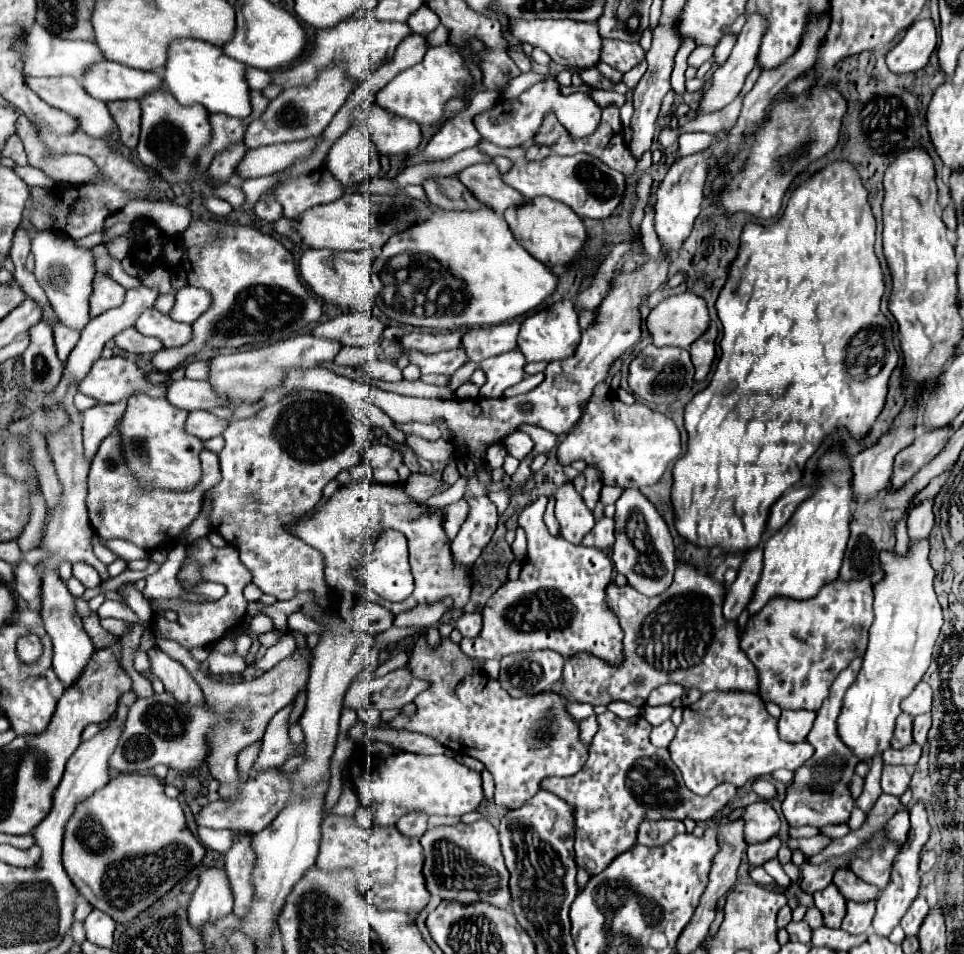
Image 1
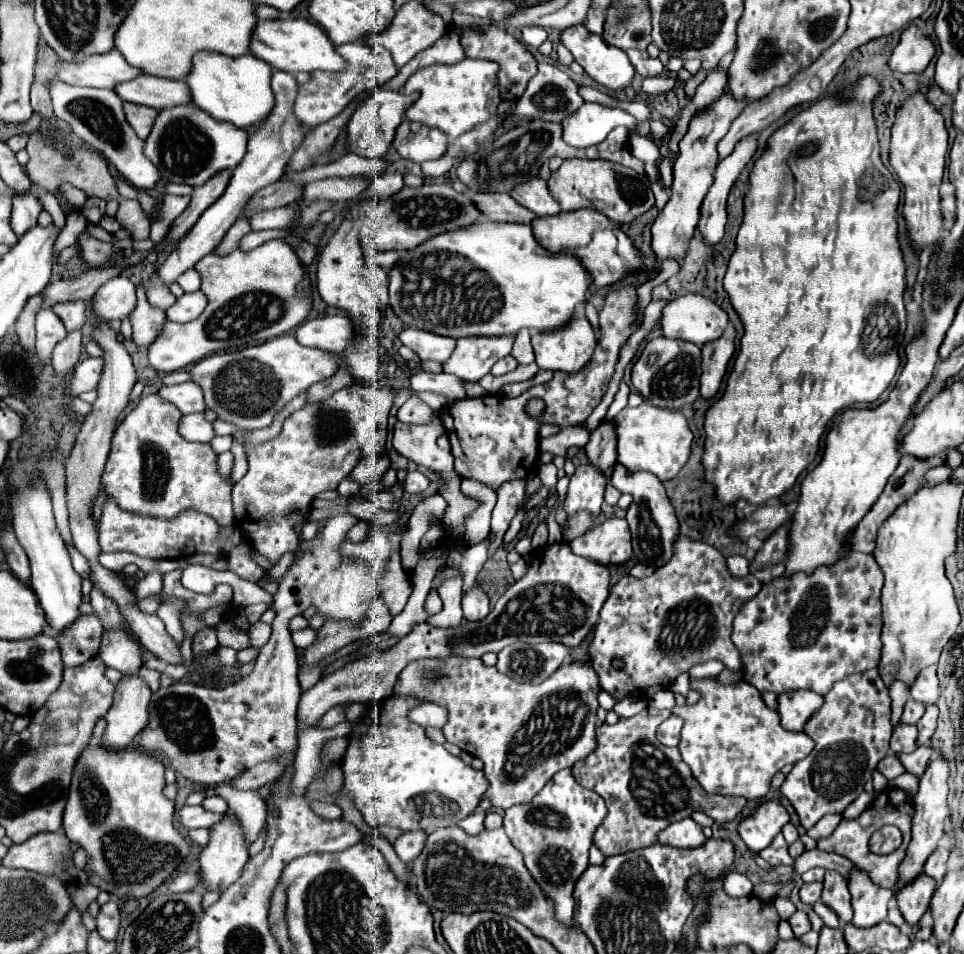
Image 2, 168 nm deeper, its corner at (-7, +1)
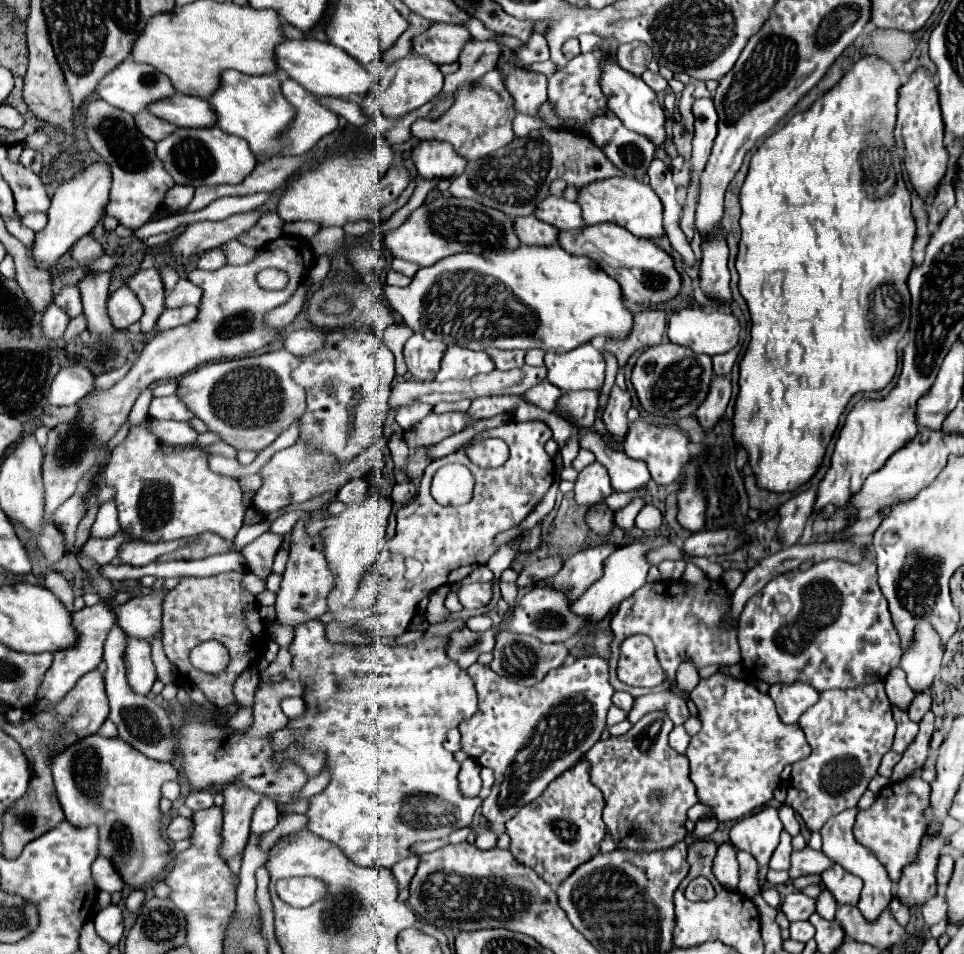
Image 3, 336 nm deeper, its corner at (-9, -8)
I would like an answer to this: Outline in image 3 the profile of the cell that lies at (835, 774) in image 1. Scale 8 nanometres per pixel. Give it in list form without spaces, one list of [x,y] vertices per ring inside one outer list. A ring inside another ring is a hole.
[[[879,680],[863,688],[821,692],[819,702],[799,718],[799,726],[813,752],[793,766],[785,804],[803,818],[811,832],[819,832],[831,816],[857,806],[869,780],[877,774],[883,754],[891,750],[895,720]]]

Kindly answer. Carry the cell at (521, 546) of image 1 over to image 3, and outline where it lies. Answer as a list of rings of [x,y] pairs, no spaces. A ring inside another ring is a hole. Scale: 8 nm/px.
[[[495,578],[489,582],[473,582],[473,584],[463,586],[459,590],[459,600],[463,608],[477,610],[477,608],[489,606],[493,600],[493,586],[495,586]]]

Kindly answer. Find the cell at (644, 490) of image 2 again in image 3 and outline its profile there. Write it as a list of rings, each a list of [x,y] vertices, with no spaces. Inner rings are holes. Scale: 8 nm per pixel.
[[[589,432],[581,438],[581,448],[591,450],[597,456],[597,462],[601,462],[611,478],[611,486],[617,492],[633,492],[641,490],[649,484],[651,474],[641,460],[633,460],[625,456],[621,448],[611,444],[605,436],[599,436],[595,432]]]

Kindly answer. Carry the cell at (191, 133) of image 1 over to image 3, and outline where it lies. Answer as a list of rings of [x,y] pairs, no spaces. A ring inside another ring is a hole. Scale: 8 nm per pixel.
[[[177,128],[171,136],[157,142],[155,154],[163,162],[163,168],[173,176],[175,184],[185,186],[217,186],[217,184],[239,184],[255,168],[255,156],[247,142],[225,134],[223,130],[211,128]],[[195,142],[195,144],[191,144]]]

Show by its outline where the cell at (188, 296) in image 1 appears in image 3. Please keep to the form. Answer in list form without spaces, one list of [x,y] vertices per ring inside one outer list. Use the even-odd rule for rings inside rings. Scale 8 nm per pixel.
[[[183,306],[183,308],[165,310],[161,314],[161,318],[157,320],[157,330],[167,330],[167,328],[181,326],[181,324],[189,324],[191,320],[195,320],[195,316],[197,316],[197,306]]]

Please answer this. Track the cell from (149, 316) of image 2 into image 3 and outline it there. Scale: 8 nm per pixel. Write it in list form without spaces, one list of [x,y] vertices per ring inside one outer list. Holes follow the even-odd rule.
[[[155,268],[149,270],[139,270],[135,276],[131,276],[127,280],[127,286],[137,294],[139,302],[145,308],[145,314],[141,316],[141,332],[143,334],[151,334],[155,332],[155,324],[159,320],[159,316],[165,310],[163,298],[165,298],[165,290],[163,290],[163,282],[161,276]]]

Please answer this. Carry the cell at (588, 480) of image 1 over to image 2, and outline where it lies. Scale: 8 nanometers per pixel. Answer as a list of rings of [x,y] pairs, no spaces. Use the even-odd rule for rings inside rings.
[[[601,421],[599,427],[591,433],[591,441],[585,445],[589,463],[595,467],[601,467],[607,475],[611,475],[613,463],[617,461],[617,433],[615,433],[615,421]]]

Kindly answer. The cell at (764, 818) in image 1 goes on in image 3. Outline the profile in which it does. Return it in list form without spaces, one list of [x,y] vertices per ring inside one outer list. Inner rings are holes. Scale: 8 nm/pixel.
[[[767,806],[751,816],[741,818],[731,828],[733,846],[745,852],[751,852],[757,858],[761,866],[761,878],[765,878],[767,862],[779,844],[781,830],[783,830],[783,824],[779,820],[779,810],[773,806]]]

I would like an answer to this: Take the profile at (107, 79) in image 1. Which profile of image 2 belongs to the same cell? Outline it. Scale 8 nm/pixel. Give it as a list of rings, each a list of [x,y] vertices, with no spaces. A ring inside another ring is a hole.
[[[139,75],[129,83],[121,83],[121,87],[115,87],[115,91],[123,101],[149,105],[157,111],[185,105],[191,101],[191,93],[185,81],[163,79],[153,75]]]

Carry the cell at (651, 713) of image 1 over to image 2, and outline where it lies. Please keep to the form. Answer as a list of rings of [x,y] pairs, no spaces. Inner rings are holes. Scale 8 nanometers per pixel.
[[[715,677],[691,679],[689,683],[701,699],[693,707],[673,709],[685,719],[679,751],[707,793],[739,795],[751,801],[763,799],[771,789],[773,775],[783,765],[797,763],[811,753],[813,739],[805,733],[783,729],[777,711],[763,703],[761,693],[751,683],[725,685]]]

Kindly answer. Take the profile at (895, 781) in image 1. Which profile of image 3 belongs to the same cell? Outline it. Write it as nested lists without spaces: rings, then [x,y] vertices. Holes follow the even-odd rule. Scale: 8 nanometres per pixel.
[[[887,752],[887,754],[883,756],[883,760],[881,760],[879,774],[885,776],[885,778],[889,778],[891,772],[893,772],[893,768],[895,768],[895,764],[897,764],[899,760],[901,760],[901,754],[897,754],[897,752]]]

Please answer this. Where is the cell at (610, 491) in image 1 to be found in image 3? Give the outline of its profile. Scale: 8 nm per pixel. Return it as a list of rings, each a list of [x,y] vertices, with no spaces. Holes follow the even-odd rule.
[[[635,496],[627,506],[615,510],[615,524],[621,526],[623,530],[629,530],[635,524],[635,516],[643,508],[643,504],[645,504],[645,500],[639,498],[639,496]]]

